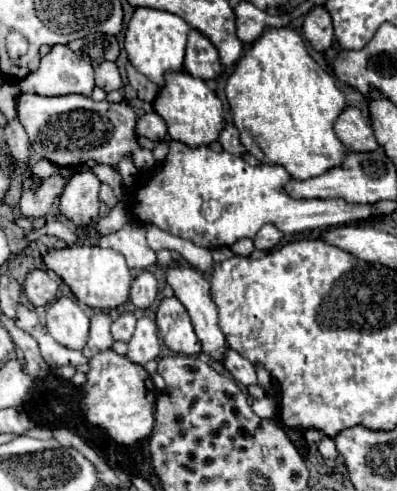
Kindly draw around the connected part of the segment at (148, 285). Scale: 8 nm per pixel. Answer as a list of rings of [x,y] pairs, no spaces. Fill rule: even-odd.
[[[144,271],[138,277],[134,277],[130,291],[130,301],[134,307],[148,309],[150,303],[156,299],[156,295],[158,295],[158,283],[150,271]]]

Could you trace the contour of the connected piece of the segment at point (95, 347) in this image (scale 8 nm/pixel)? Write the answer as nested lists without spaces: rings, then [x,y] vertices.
[[[98,311],[94,317],[92,317],[92,325],[90,325],[90,337],[88,337],[88,343],[84,347],[84,355],[90,359],[92,355],[96,355],[98,351],[104,351],[104,349],[110,349],[114,339],[110,335],[110,325],[112,325],[112,319],[108,313],[104,311]]]

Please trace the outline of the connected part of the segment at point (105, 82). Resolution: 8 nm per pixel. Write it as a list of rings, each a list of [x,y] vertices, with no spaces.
[[[102,61],[96,67],[96,85],[102,87],[106,93],[114,91],[114,89],[122,89],[122,77],[120,77],[120,71],[118,71],[116,63]]]

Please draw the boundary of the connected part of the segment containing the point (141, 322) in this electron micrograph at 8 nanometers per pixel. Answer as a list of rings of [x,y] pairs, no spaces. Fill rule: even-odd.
[[[140,317],[134,329],[134,335],[128,343],[128,353],[126,357],[138,365],[146,365],[148,361],[156,359],[160,353],[160,343],[158,343],[158,327],[152,319]]]

